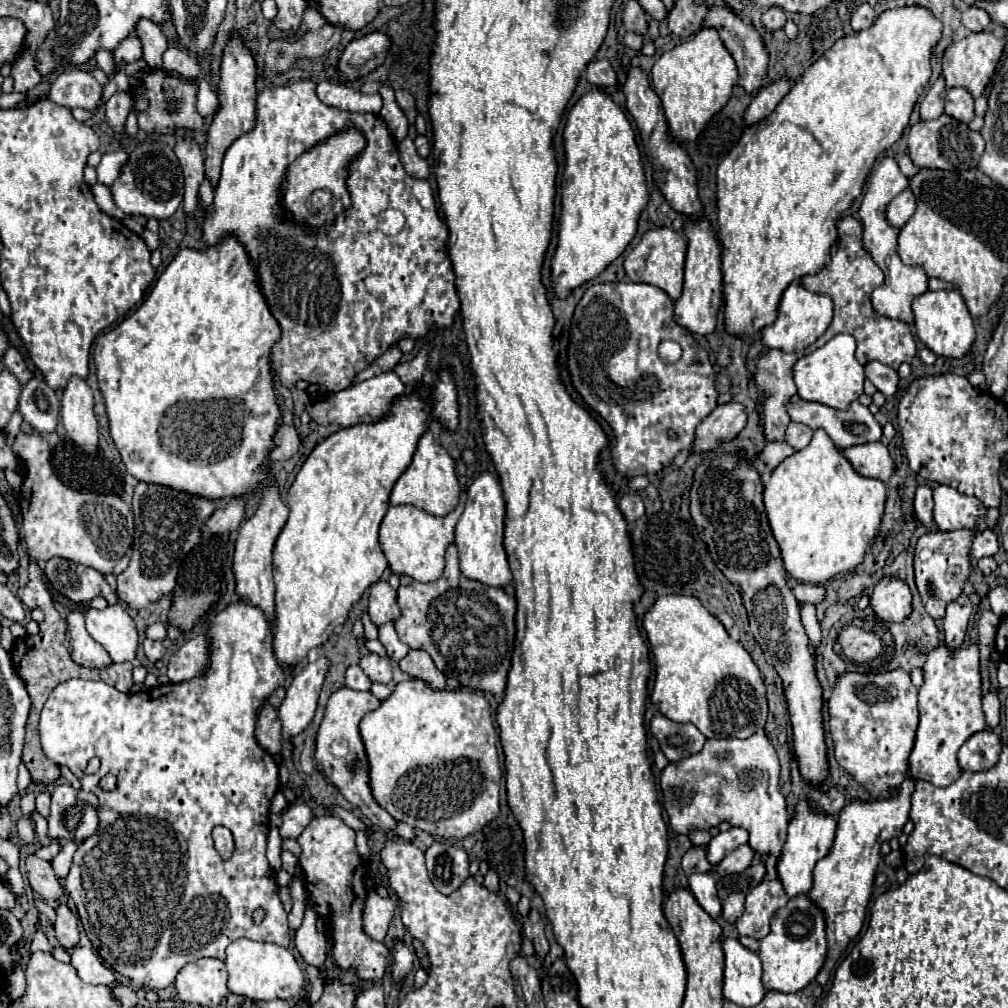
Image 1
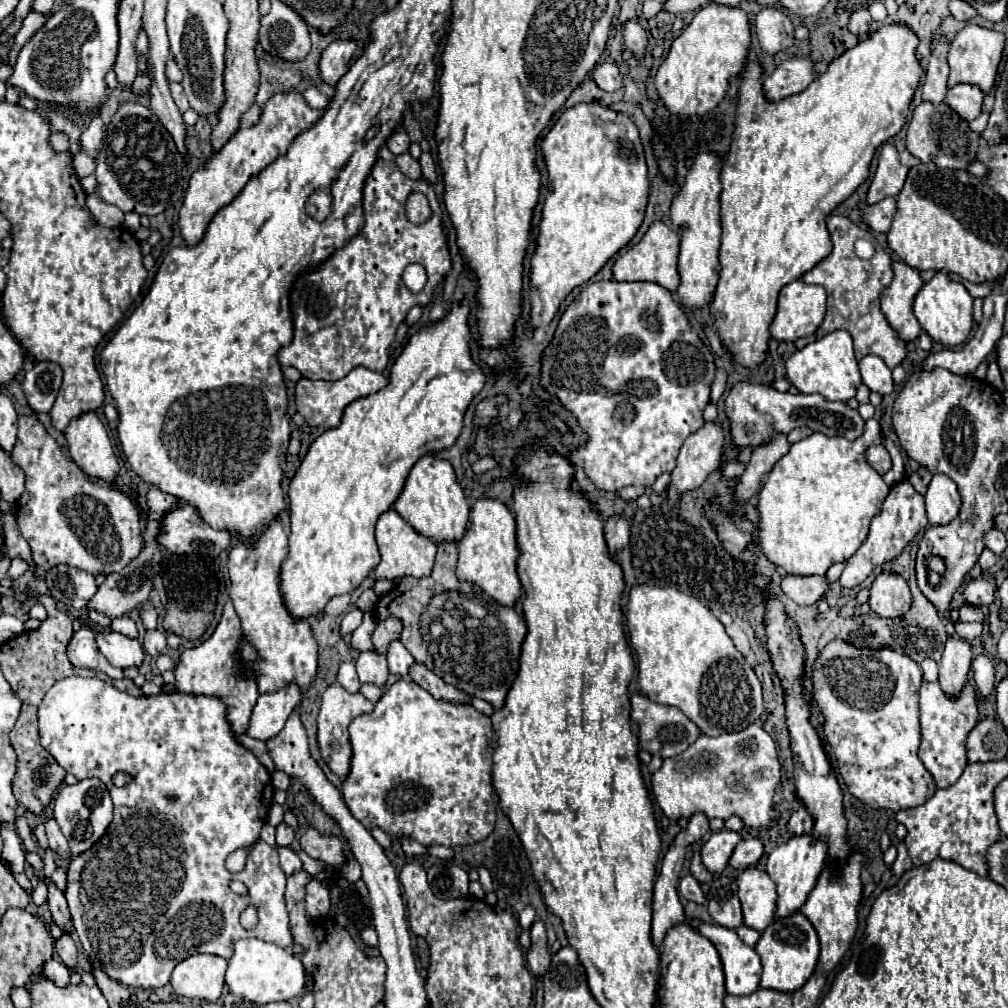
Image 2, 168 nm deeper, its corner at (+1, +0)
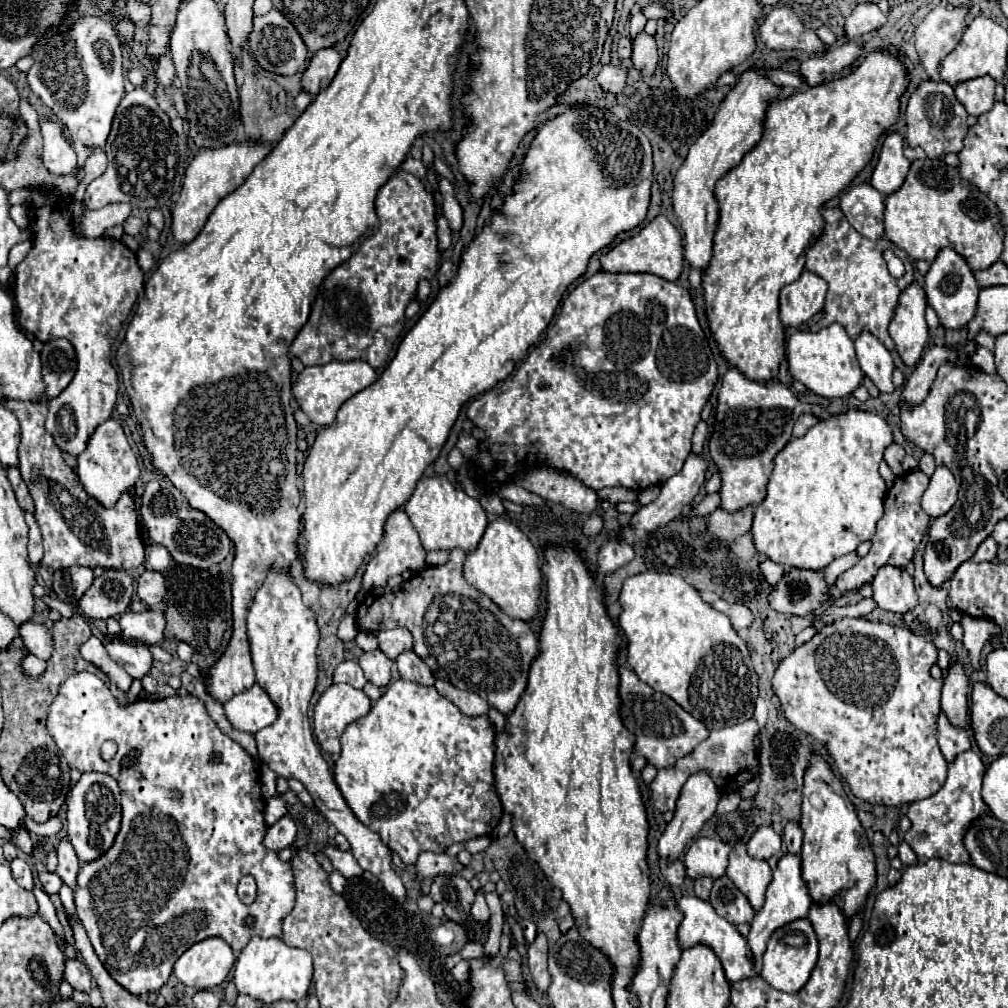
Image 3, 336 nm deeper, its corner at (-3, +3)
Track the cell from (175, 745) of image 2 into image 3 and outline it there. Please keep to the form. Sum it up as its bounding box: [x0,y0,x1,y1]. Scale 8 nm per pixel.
[47,671,295,995]

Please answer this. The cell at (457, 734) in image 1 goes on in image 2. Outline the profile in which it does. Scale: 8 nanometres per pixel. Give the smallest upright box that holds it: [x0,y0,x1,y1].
[341,680,497,848]

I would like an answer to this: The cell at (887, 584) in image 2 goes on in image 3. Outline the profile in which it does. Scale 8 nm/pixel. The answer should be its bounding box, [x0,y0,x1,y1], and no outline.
[873,565,917,613]

